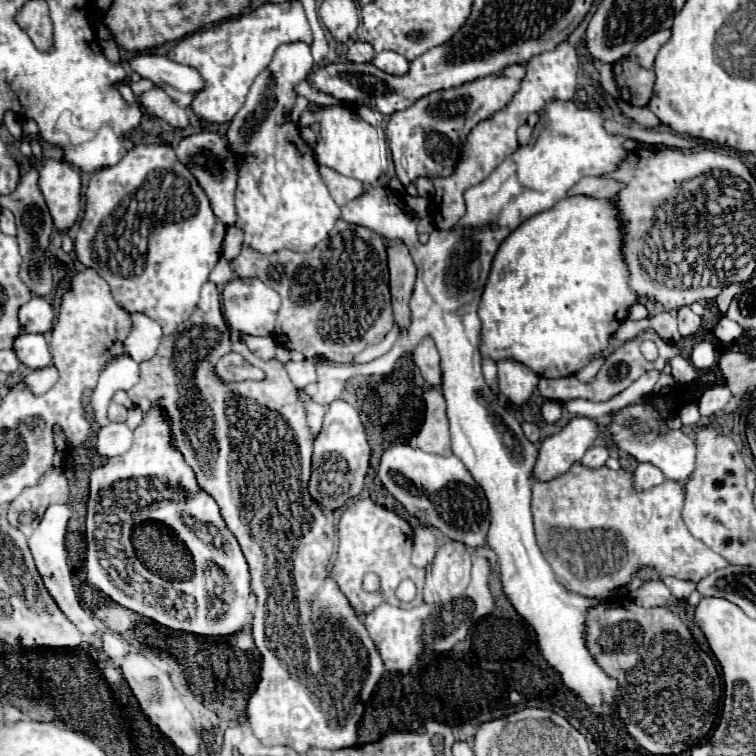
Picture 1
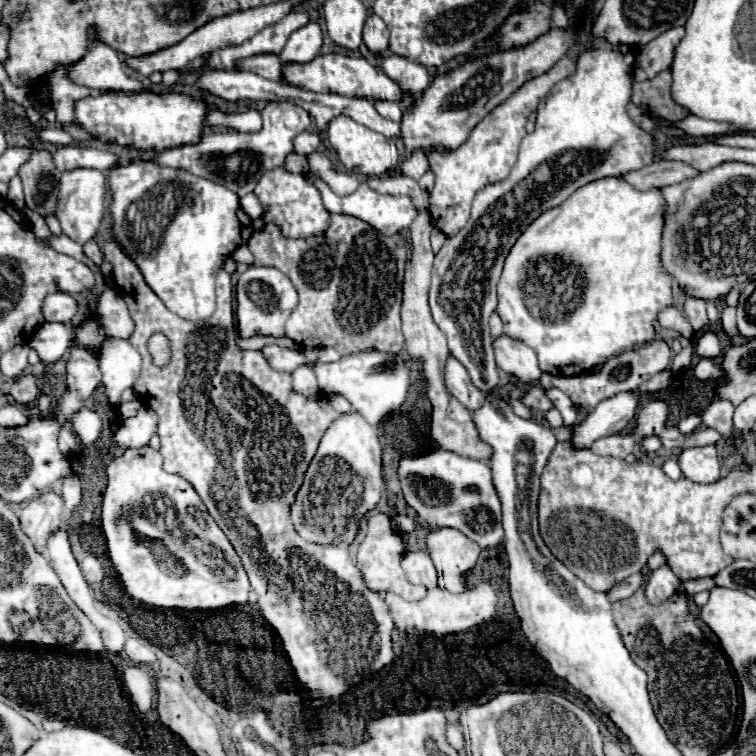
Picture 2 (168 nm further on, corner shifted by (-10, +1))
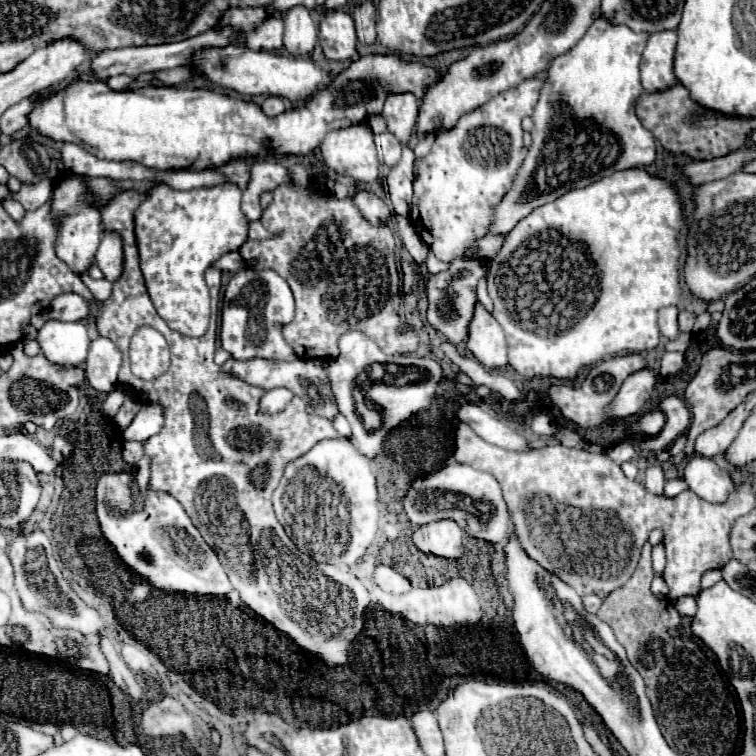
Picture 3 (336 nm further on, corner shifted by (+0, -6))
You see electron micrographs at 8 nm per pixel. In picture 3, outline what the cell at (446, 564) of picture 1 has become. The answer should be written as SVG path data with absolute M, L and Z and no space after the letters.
M440 520L434 524L420 526L414 532L414 544L424 554L434 554L440 558L460 558L464 556L464 532L452 520Z

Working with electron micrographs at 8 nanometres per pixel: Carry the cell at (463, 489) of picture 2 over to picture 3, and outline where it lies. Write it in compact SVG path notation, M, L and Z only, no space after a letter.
M452 458L440 470L426 478L416 478L410 484L404 496L404 512L414 526L424 526L436 520L454 520L468 536L478 540L498 544L508 536L508 508L494 476L458 464Z

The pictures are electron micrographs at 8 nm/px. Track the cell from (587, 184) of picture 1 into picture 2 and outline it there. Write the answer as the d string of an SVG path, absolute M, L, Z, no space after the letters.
M662 159L662 161L654 161L652 165L646 165L644 169L638 169L636 173L624 175L624 179L640 191L648 191L652 187L666 187L666 185L682 183L686 179L696 177L698 173L700 171L688 163Z

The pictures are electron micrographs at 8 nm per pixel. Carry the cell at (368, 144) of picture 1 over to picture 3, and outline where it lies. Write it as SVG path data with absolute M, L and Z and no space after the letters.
M354 124L328 132L320 144L320 156L336 174L350 176L364 184L378 180L380 162L372 140L372 130L366 124Z

